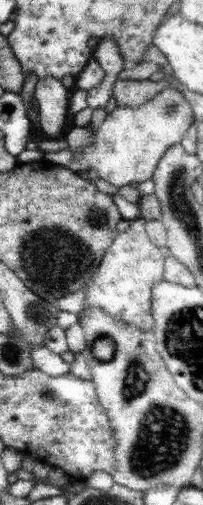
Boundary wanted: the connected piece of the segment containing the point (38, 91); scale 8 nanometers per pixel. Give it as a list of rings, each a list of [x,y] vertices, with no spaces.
[[[54,76],[38,80],[35,88],[35,97],[40,105],[38,126],[47,139],[60,138],[62,128],[66,127],[68,112],[68,89]]]

